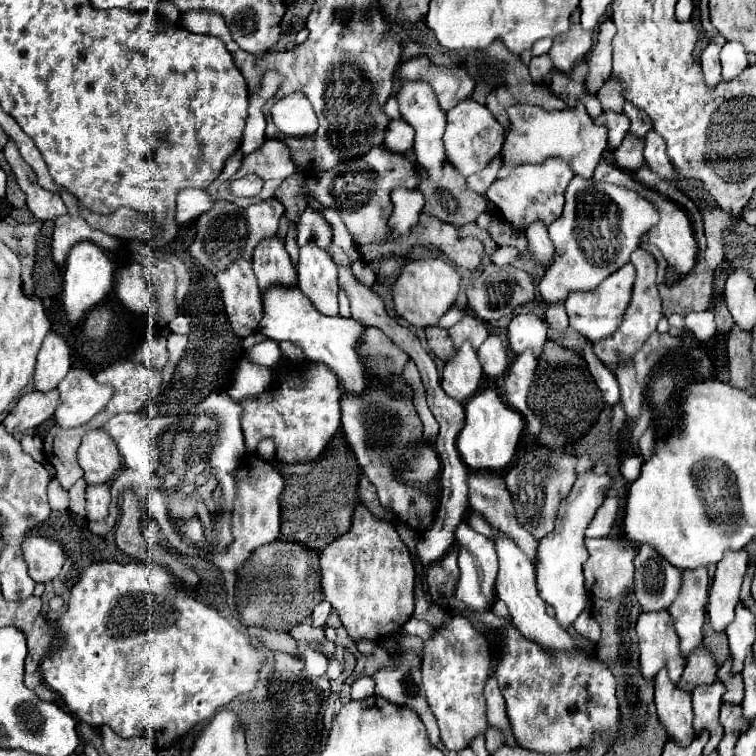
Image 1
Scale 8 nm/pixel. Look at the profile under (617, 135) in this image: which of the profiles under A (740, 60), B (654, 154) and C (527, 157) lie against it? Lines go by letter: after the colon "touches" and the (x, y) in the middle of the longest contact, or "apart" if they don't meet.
A: apart
B: apart
C: touches (606, 131)

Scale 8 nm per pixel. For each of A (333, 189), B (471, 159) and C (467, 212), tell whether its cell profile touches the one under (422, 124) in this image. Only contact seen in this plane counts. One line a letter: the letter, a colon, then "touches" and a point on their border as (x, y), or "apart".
A: touches (411, 127)
B: touches (442, 138)
C: touches (435, 178)

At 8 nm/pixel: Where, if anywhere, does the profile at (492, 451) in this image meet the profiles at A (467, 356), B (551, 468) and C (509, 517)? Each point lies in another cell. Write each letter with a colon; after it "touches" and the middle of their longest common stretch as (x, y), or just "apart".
A: touches (471, 396)
B: touches (510, 463)
C: touches (484, 470)

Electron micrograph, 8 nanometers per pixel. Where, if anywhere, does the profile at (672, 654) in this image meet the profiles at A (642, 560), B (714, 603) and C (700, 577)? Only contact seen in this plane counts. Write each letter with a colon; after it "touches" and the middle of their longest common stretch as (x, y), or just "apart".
A: touches (654, 610)
B: apart
C: touches (677, 634)

